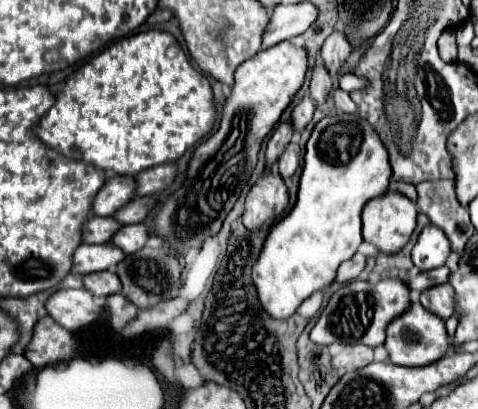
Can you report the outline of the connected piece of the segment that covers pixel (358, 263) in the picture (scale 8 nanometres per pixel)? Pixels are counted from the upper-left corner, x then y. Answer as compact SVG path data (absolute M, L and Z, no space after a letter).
M355 253L355 257L353 257L353 259L345 261L345 263L339 267L335 281L337 281L337 283L353 281L353 279L357 279L357 277L359 277L359 273L363 271L363 267L365 267L365 257L363 257L361 253Z

